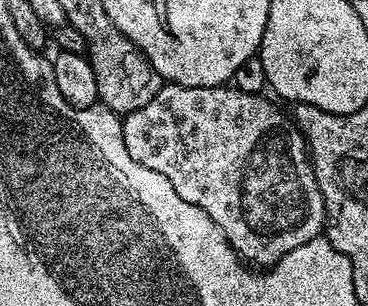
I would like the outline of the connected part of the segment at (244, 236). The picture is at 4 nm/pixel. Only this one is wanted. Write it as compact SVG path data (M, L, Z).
M166 83L153 95L151 102L147 102L147 106L139 106L139 110L128 113L121 125L127 154L131 154L131 158L135 158L135 162L147 166L147 170L155 170L155 174L163 174L163 178L167 178L167 182L171 182L171 186L175 186L175 194L179 194L179 198L183 198L183 202L191 202L191 206L199 206L199 210L206 212L211 218L211 222L215 222L215 226L219 226L219 230L223 232L233 251L249 266L272 266L279 263L284 256L291 256L299 246L309 245L313 239L322 235L325 226L323 194L319 190L319 182L313 173L313 163L309 161L309 150L305 146L305 139L292 119L286 113L284 116L271 101L265 99L264 95L247 94L232 86L196 88L195 86Z

